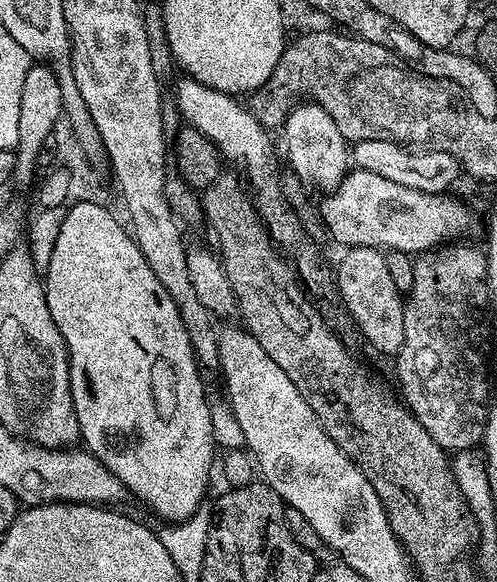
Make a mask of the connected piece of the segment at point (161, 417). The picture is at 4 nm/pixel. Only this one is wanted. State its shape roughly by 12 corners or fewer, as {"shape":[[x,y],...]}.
{"shape":[[63,215],[47,307],[81,442],[167,524],[215,437],[189,332],[128,227]]}

